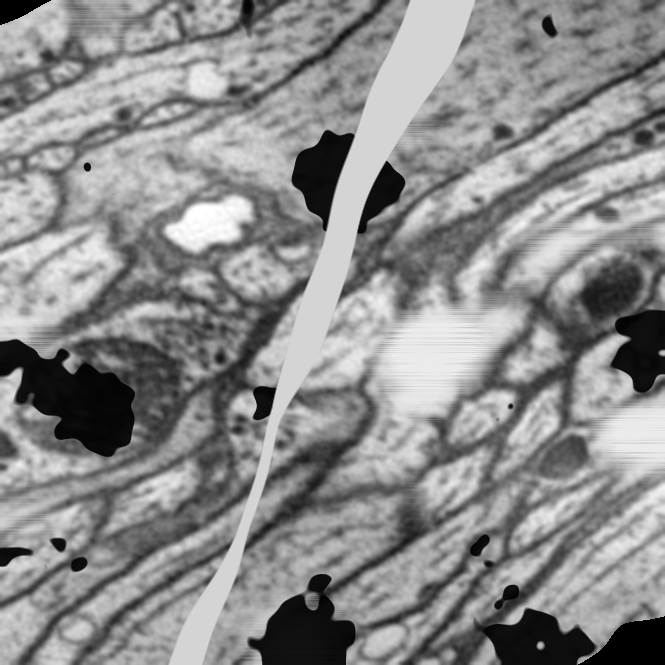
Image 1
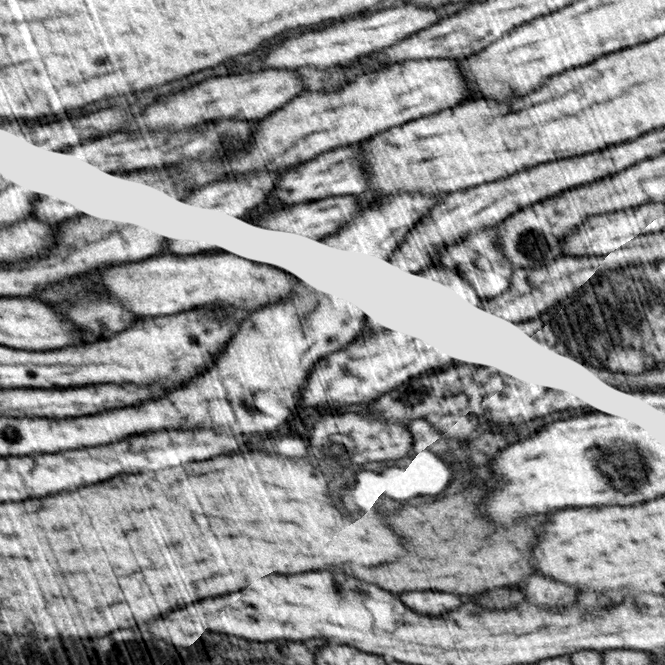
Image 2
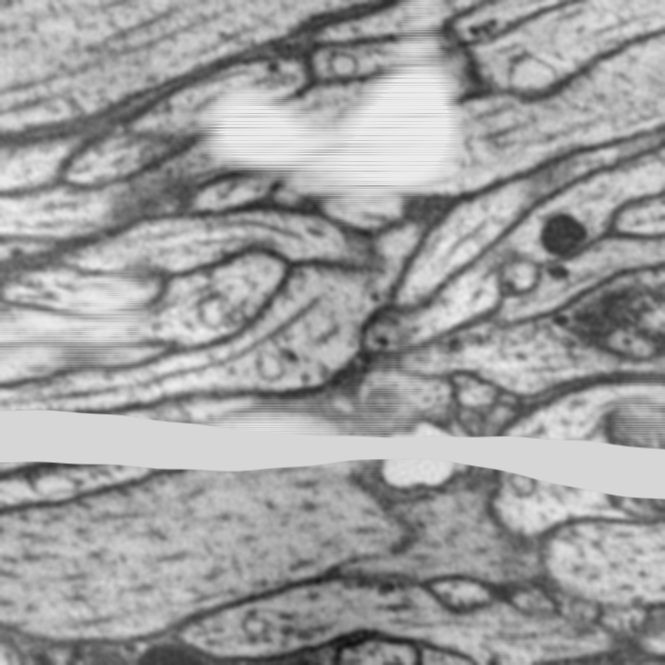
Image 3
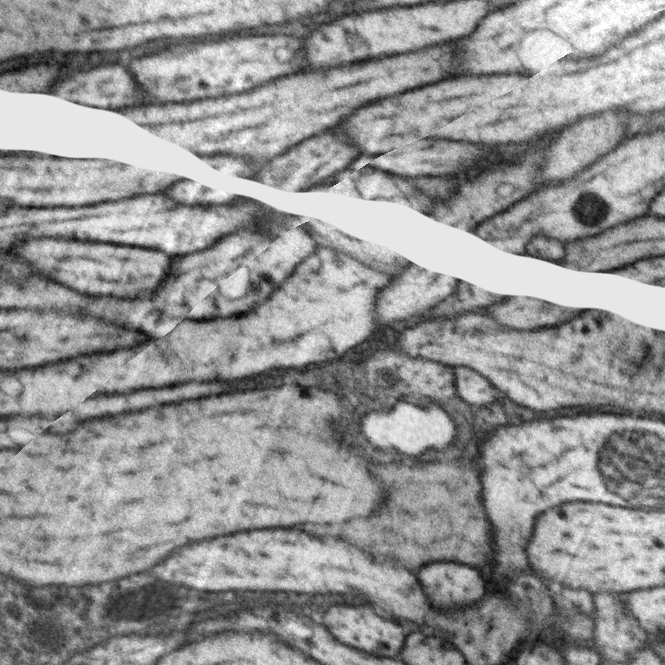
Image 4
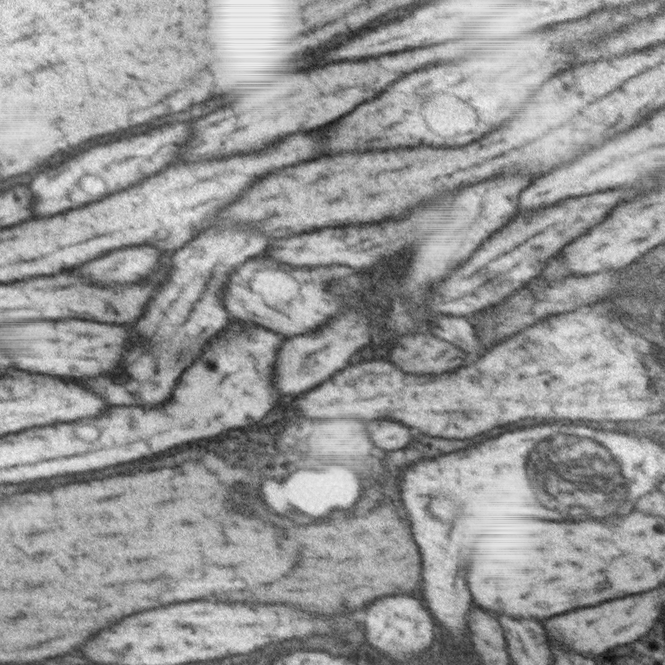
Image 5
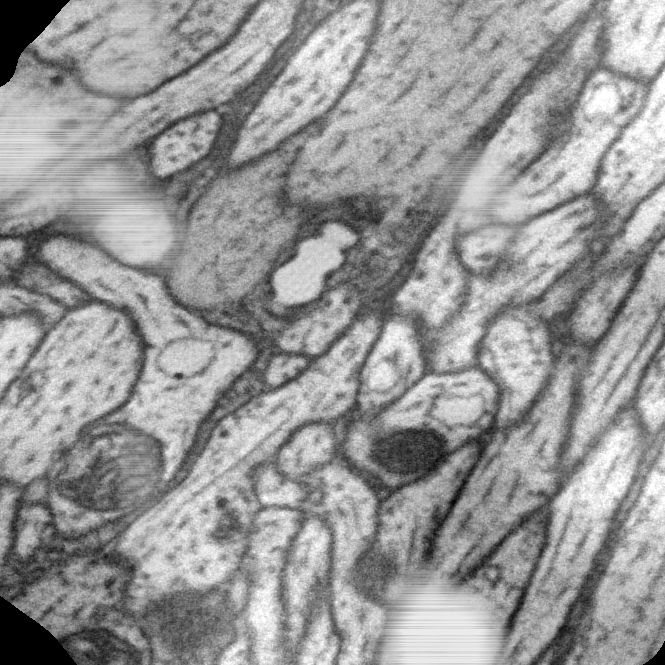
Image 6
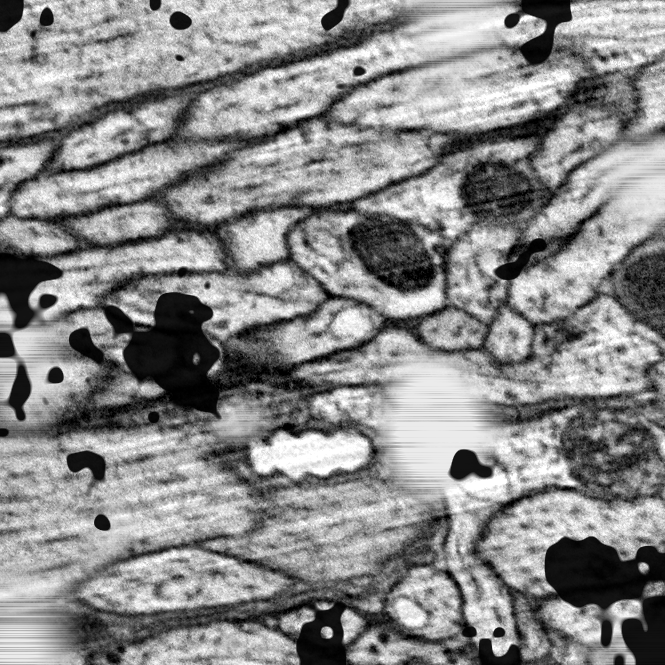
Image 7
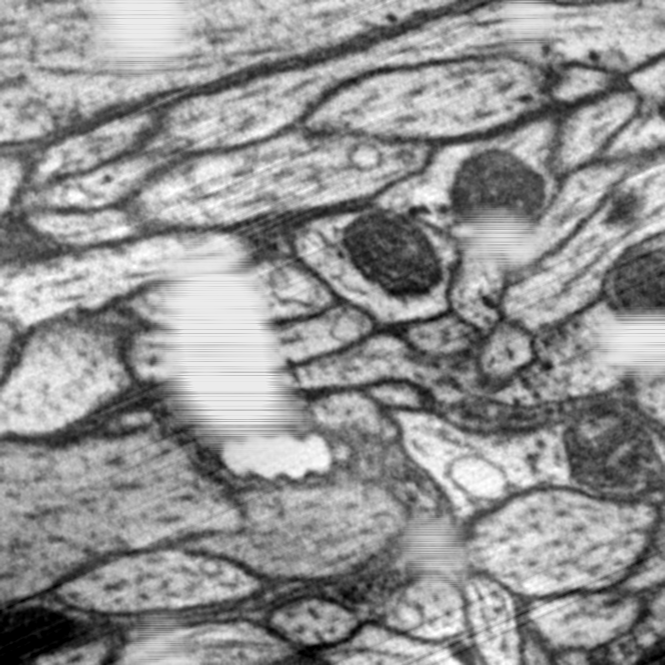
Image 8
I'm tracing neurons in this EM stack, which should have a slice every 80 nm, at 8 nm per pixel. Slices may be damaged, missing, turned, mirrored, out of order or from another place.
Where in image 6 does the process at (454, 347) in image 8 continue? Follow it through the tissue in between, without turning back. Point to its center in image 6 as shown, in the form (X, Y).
(311, 446)

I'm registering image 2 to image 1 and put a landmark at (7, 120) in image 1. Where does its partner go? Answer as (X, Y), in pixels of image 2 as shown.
(586, 641)

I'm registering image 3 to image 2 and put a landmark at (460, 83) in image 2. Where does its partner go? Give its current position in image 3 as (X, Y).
(488, 69)

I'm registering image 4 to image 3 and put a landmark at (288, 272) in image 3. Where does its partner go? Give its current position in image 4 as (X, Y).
(306, 251)

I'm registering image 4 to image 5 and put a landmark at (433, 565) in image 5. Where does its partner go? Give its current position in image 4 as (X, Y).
(491, 535)

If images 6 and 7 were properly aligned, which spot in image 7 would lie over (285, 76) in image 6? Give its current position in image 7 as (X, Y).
(211, 602)

